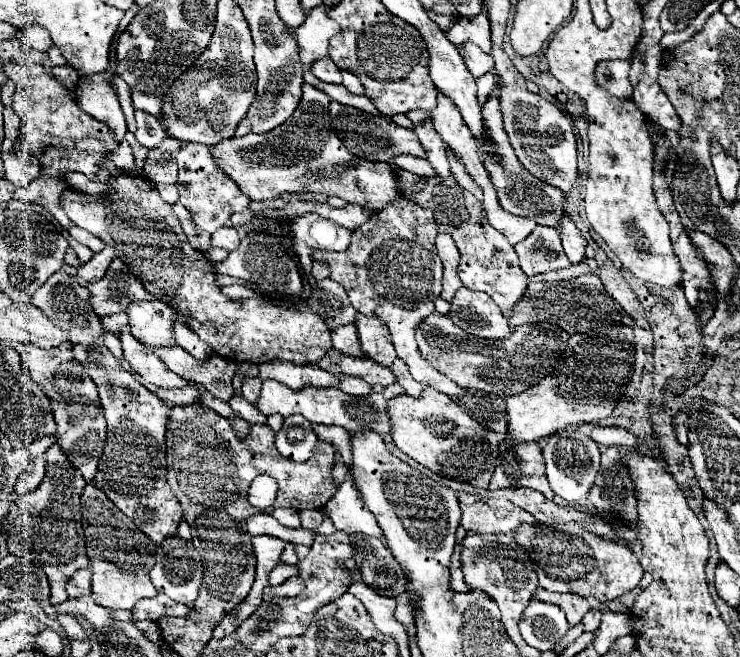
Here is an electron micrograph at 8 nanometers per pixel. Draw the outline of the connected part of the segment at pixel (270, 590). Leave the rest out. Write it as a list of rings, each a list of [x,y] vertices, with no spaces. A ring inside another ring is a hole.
[[[292,576],[290,580],[286,580],[284,584],[280,584],[280,586],[271,587],[267,586],[264,589],[262,596],[264,598],[273,598],[273,597],[294,597],[300,594],[302,591],[302,582],[296,578],[296,576]]]

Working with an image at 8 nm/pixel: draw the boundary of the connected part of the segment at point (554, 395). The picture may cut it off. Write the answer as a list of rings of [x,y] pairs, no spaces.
[[[546,376],[540,384],[536,384],[536,386],[532,386],[532,388],[528,388],[526,392],[522,392],[522,394],[516,394],[516,396],[506,396],[504,398],[504,402],[506,402],[506,414],[508,414],[508,418],[506,418],[506,424],[508,424],[508,440],[514,440],[514,442],[536,442],[538,438],[544,438],[544,436],[550,436],[550,434],[554,434],[556,430],[562,430],[562,428],[568,428],[569,426],[579,425],[581,423],[597,423],[597,422],[582,422],[582,420],[602,420],[602,418],[606,418],[606,416],[610,416],[612,414],[612,410],[614,410],[614,400],[590,400],[590,404],[586,404],[586,400],[576,400],[574,398],[574,380],[568,380],[568,378],[562,378],[562,376]]]

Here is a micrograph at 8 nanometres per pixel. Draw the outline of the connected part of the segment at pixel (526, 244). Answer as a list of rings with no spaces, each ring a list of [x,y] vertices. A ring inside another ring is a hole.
[[[536,226],[534,232],[528,238],[524,238],[522,244],[518,244],[514,250],[518,254],[520,268],[526,276],[570,268],[570,260],[566,260],[556,228]]]

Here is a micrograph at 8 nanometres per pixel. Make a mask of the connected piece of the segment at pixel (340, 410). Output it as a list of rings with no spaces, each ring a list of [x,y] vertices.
[[[352,376],[342,377],[338,388],[304,386],[300,390],[292,390],[286,384],[280,384],[280,382],[274,382],[274,380],[266,380],[264,386],[262,386],[262,392],[260,392],[260,398],[256,402],[256,408],[264,416],[282,414],[286,418],[286,416],[292,416],[292,414],[302,414],[308,422],[336,424],[336,426],[346,428],[348,432],[360,432],[360,430],[374,430],[378,434],[388,434],[390,432],[390,420],[386,416],[386,400],[404,394],[404,389],[398,383],[391,384],[385,388],[382,392],[383,396],[382,394],[376,394],[376,392],[370,394],[372,388],[364,380],[358,380],[358,378],[352,378]]]

